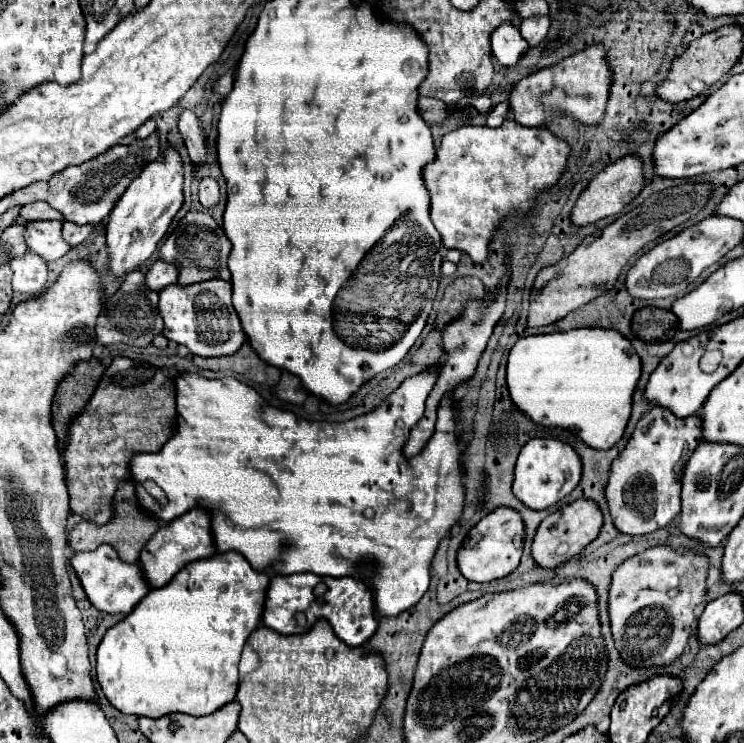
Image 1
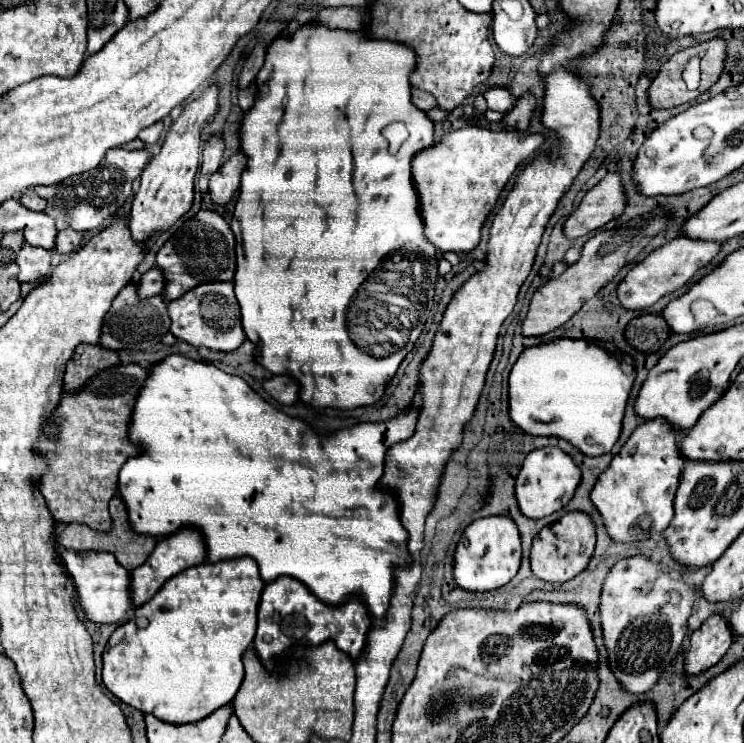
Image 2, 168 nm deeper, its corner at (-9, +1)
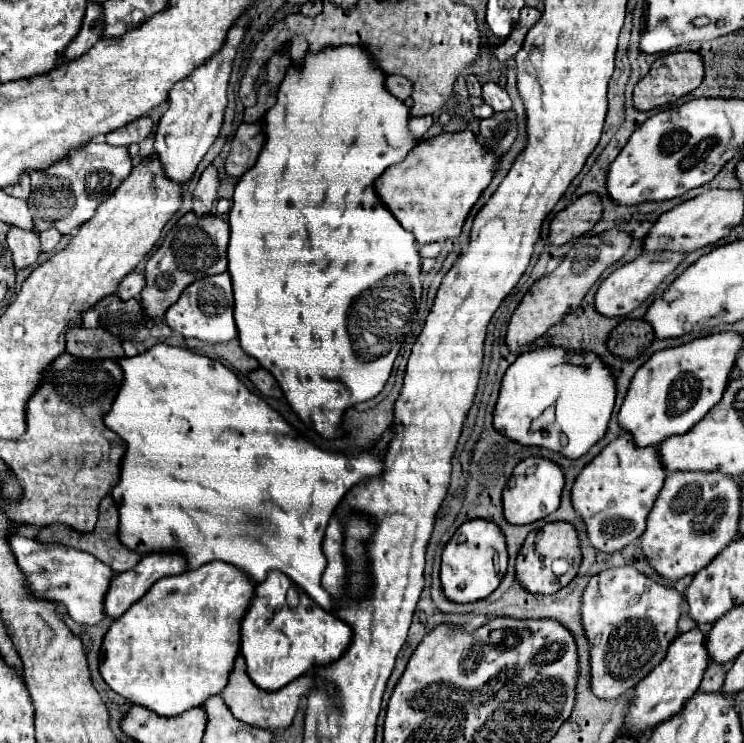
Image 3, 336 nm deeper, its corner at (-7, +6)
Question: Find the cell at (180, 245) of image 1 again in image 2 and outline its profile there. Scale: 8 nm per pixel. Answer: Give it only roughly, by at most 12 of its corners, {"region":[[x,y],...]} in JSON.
{"region":[[214,210],[186,220],[158,250],[170,302],[232,280],[234,234]]}

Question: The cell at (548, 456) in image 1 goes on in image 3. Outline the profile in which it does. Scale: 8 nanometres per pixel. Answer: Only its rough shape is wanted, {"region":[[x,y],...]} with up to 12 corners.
{"region":[[552,459],[516,465],[506,519],[534,523],[558,509],[564,471]]}

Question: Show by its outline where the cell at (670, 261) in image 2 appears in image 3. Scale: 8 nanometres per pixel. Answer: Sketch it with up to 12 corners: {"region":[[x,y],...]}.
{"region":[[644,251],[596,291],[606,317],[628,315],[686,259]]}

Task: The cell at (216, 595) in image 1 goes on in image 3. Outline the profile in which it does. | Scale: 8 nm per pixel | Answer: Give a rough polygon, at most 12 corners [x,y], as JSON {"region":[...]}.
{"region":[[224,561],[160,579],[100,673],[162,717],[228,685],[256,583]]}

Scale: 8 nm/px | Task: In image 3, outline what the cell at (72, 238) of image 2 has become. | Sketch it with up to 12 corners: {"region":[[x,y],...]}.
{"region":[[52,229],[40,233],[42,251],[50,253],[62,241],[62,233]]}

